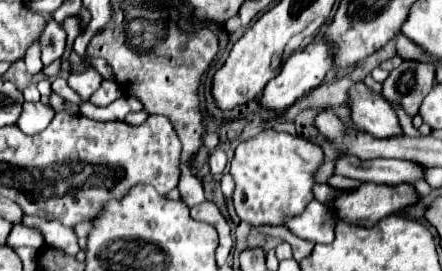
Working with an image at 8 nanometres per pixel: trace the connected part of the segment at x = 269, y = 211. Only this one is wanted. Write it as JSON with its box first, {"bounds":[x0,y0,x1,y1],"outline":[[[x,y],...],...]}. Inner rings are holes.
{"bounds":[230,130,322,226],"outline":[[[262,130],[258,136],[238,144],[230,164],[230,176],[236,184],[232,196],[236,214],[250,226],[280,224],[288,216],[298,216],[314,198],[314,172],[320,164],[322,150],[316,144],[286,132]]]}

